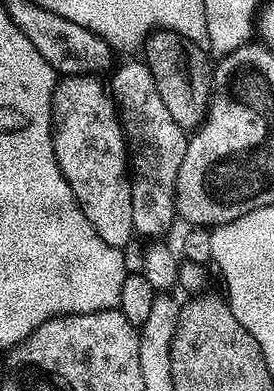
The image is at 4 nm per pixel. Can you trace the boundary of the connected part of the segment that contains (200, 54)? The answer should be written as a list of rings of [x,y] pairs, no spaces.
[[[174,31],[151,32],[149,38],[142,47],[143,60],[149,67],[152,77],[156,78],[156,87],[163,98],[164,105],[167,106],[168,113],[172,119],[185,131],[192,131],[200,127],[206,118],[207,109],[210,104],[210,80],[212,78],[212,65],[207,52],[198,47],[194,42],[188,41],[187,38]]]

